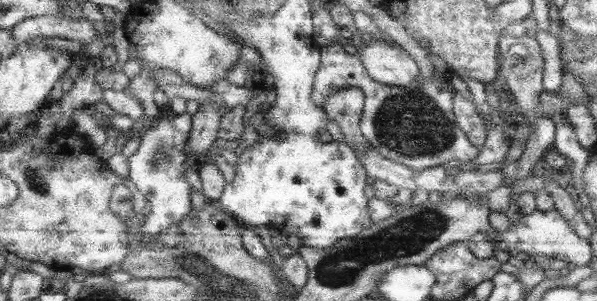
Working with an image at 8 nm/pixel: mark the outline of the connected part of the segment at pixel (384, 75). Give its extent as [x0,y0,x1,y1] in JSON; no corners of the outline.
[358,39,420,88]

